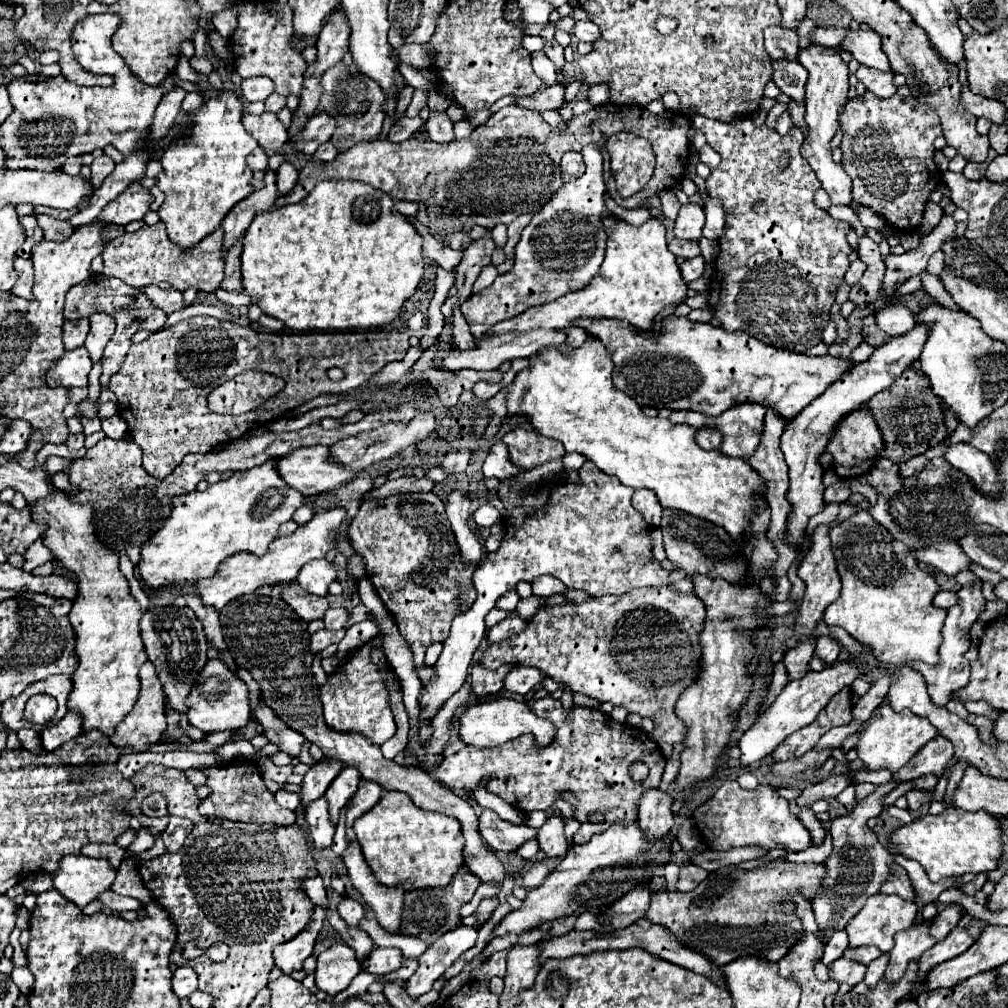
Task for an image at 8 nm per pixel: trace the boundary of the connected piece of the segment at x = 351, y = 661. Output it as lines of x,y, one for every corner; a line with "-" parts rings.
381,634
367,642
365,646
357,648
343,666
327,676
327,682
321,686
321,702
323,702
323,716
325,722
335,730
355,730
365,734
373,744
383,744
395,734
395,720
389,706
389,694
391,688
385,682
385,676
393,672
389,666
387,670
379,668
371,660
373,648
383,650
383,638

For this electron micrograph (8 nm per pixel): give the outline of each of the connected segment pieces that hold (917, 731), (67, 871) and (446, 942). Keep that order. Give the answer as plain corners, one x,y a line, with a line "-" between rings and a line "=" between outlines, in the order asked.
881,704
881,716
871,716
869,726
861,730
861,738
857,742
859,758
869,766
869,770
891,770
893,774
907,766
913,756
927,746
937,736
937,728
925,716
917,716
911,710
893,712
887,704
=
65,856
59,872
53,876
53,886
67,900
73,900
79,908
97,900
105,890
111,890
117,870
109,866
105,858
=
459,926
459,930
449,930
435,944
431,944
419,956
419,968
407,982
407,994
417,998
433,988
433,982
469,948
477,942
477,930
471,926

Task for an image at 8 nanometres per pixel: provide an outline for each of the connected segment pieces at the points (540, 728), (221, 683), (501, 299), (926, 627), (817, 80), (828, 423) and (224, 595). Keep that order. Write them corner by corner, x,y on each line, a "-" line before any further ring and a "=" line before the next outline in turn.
511,698
473,704
463,712
463,716
459,716
459,724
461,724
461,730
459,730
461,740
465,744
479,746
479,748
497,746
501,742
513,740
515,736
521,736
521,734
527,734
527,732
535,734
539,744
549,744
555,736
553,722
549,722
547,718
537,718
533,714
533,710
529,710
527,702
517,702
517,700
511,700
=
209,660
205,668
199,674
199,680
195,688
189,694
191,712
187,714
187,720
191,726
203,730
203,732
217,732
227,728
243,728
251,720
251,698
247,684
237,678
229,666
223,660
=
585,146
581,154
587,166
585,174
563,184
531,218
515,246
513,268
507,274
497,276
489,288
471,294
469,300
461,304
461,312
475,338
489,336
487,330
491,330
493,324
513,318
531,306
545,304
585,288
599,274
607,242
603,218
609,216
603,198
605,184
599,166
601,154
597,146
=
859,510
845,522
831,528
831,546
837,560
837,570
841,574
841,596
827,606
823,620
831,626
845,628
855,640
873,648
873,656
883,664
901,666
905,662
925,662
931,666
939,664
939,646
941,646
941,626
947,610
933,606
935,594
941,590
935,578
923,572
917,566
917,558
909,554
909,548
895,540
881,524
877,524
867,510
=
809,44
805,50
801,50
799,62
809,72
805,86
805,106
807,106
805,120
809,124
809,138
801,146
801,156
811,164
819,182
831,196
833,204
851,204
851,178
847,176
841,164
833,162
829,150
829,142
839,130
839,112
843,110
843,104
847,100
847,90
849,90
847,64
839,56
837,48
827,48
821,44
=
917,324
911,332
891,338
889,342
885,342
883,346
875,348
873,356
865,362
853,364
853,368
841,376
841,380
837,380
835,384
831,384
819,398
815,398
803,412
797,414
797,418
793,418
787,426
785,432
781,436
781,446
783,446
783,454
785,454
785,462
789,466
789,492
787,498
793,506
791,514
789,514
789,524
787,524
787,542
791,544
801,544
803,540
803,530
807,526
807,520
823,510
823,484
821,484
821,476
823,476
823,468
817,462
817,458
825,452
825,446
833,434
833,426
845,416
849,414
849,410
859,408
863,402
867,402
869,398
873,398
877,392
889,388
899,376
901,372
915,362
921,356
923,344
927,340
927,326
=
331,508
331,510
321,510
317,512
307,524
299,526
293,534
289,536
279,536
269,544
269,550
265,556
255,556
255,554
233,554
225,558
219,566
219,572
213,578
199,580
197,582
197,592
203,598
205,606
213,606
215,610
221,610
229,600
241,596
241,594
251,594
263,584
275,584
283,580
295,580
299,570
317,558
325,558
327,550
333,550
339,546
339,530
341,524
349,520
345,508

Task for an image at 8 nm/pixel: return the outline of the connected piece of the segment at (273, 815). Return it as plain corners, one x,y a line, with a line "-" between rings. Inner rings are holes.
221,764
221,766
203,766
199,768
207,776
207,786
211,788
211,796
201,800
199,812
209,818
223,820
239,820
239,822
257,822
257,824
275,824
289,826
297,820
293,810
281,808
273,794
265,788
263,778
257,770
257,764

